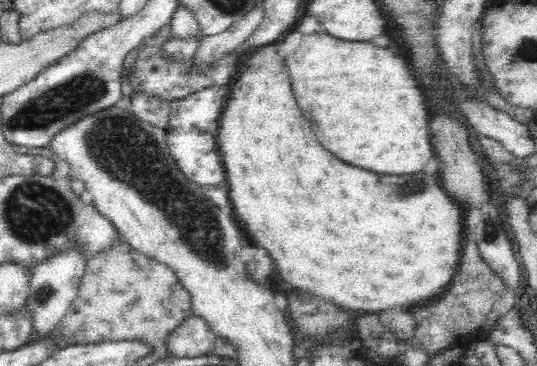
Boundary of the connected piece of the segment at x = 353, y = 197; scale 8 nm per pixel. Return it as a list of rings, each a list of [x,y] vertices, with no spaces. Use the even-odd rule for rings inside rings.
[[[274,44],[256,49],[248,57],[243,71],[232,80],[232,91],[230,91],[230,97],[228,97],[226,107],[222,111],[220,129],[216,137],[222,163],[226,170],[228,195],[232,202],[233,214],[242,221],[248,230],[248,234],[252,237],[252,244],[264,246],[270,252],[270,256],[278,268],[280,278],[291,283],[296,289],[334,303],[337,307],[349,310],[351,313],[378,314],[386,309],[394,309],[394,307],[412,309],[412,307],[430,303],[430,301],[438,299],[450,287],[452,280],[458,273],[458,259],[462,259],[467,222],[473,220],[465,205],[453,198],[441,185],[440,171],[426,173],[422,170],[404,176],[376,173],[369,169],[362,169],[357,165],[350,165],[324,148],[317,137],[314,137],[310,123],[306,121],[295,100],[285,60],[278,55]]]

